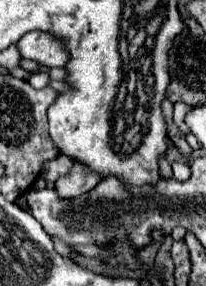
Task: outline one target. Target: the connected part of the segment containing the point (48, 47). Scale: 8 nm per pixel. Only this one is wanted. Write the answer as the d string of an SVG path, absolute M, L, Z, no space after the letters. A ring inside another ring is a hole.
M30 31L22 35L18 49L24 59L34 59L46 67L64 67L68 63L66 45L48 31Z

